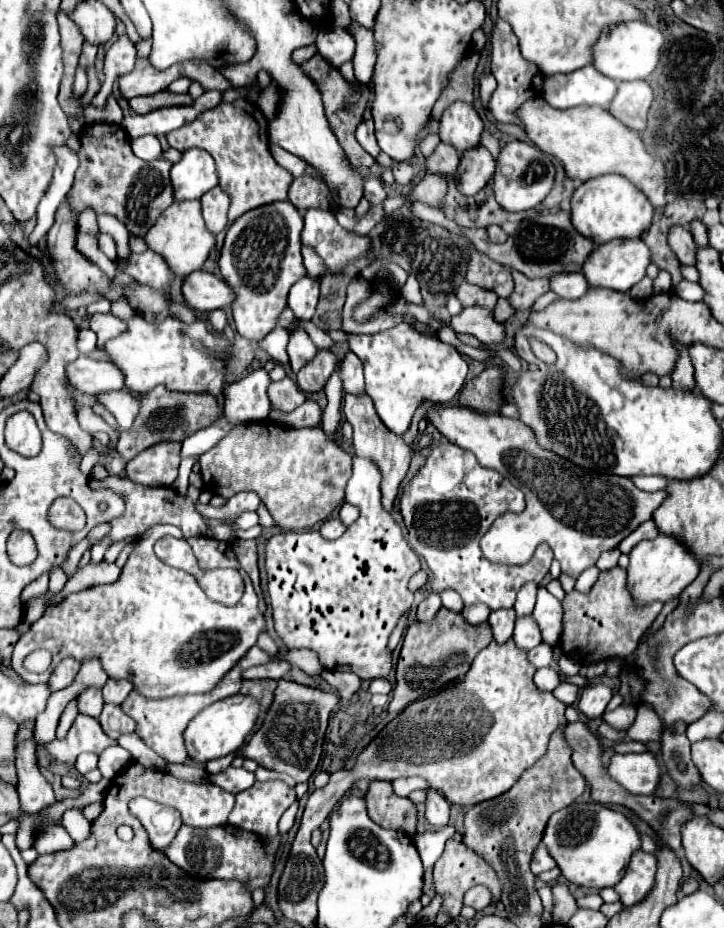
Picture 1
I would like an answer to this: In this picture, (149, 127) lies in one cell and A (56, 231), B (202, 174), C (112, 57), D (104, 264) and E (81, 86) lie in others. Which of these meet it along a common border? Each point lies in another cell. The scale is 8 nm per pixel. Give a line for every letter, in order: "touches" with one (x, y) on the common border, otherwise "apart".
A: apart
B: apart
C: apart
D: apart
E: apart

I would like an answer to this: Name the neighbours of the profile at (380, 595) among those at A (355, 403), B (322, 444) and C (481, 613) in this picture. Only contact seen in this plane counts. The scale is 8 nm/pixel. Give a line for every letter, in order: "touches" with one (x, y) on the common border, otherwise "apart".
A: touches (381, 478)
B: touches (349, 478)
C: apart

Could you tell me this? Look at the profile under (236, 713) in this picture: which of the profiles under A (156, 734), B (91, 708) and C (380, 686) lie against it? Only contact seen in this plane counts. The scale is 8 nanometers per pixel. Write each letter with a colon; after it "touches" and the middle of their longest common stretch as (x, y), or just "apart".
A: touches (196, 715)
B: apart
C: apart

